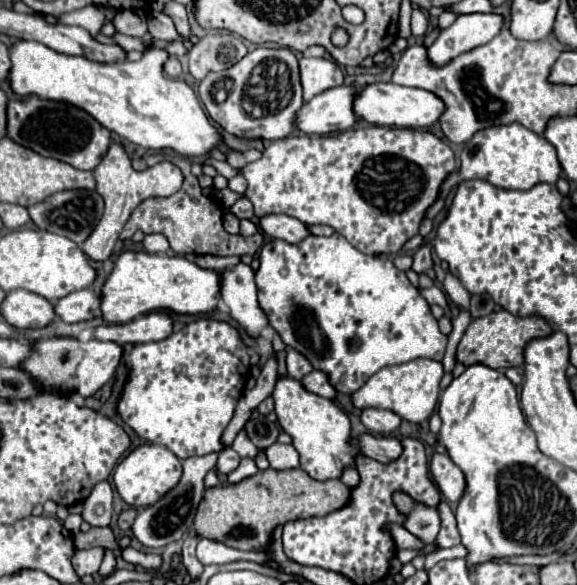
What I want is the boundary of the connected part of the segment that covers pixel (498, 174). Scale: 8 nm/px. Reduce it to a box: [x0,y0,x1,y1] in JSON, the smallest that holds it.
[440,124,560,198]

